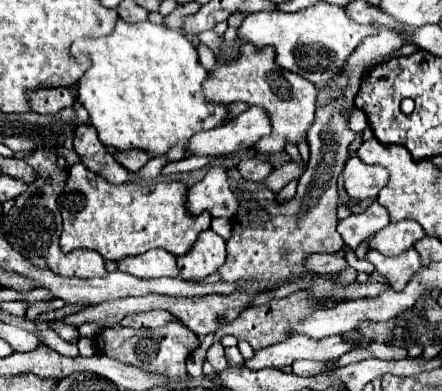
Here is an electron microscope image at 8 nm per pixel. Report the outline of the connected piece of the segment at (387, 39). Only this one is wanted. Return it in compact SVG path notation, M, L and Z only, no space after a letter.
M377 26L377 36L369 36L365 38L365 42L349 56L349 62L345 64L345 70L341 74L349 74L349 86L343 92L343 96L347 96L349 100L355 98L357 92L357 80L363 74L363 68L367 68L373 60L383 58L393 54L397 48L405 46L405 36L397 34L395 30L389 30L385 26Z

